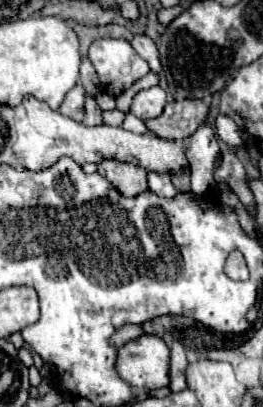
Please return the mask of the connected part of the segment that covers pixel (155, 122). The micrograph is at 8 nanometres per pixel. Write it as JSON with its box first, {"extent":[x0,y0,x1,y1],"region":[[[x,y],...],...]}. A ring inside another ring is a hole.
{"extent":[145,99,209,141],"region":[[[175,99],[167,103],[163,113],[155,119],[145,121],[147,129],[161,139],[183,141],[191,137],[197,127],[205,123],[209,115],[209,105],[201,99]]]}

